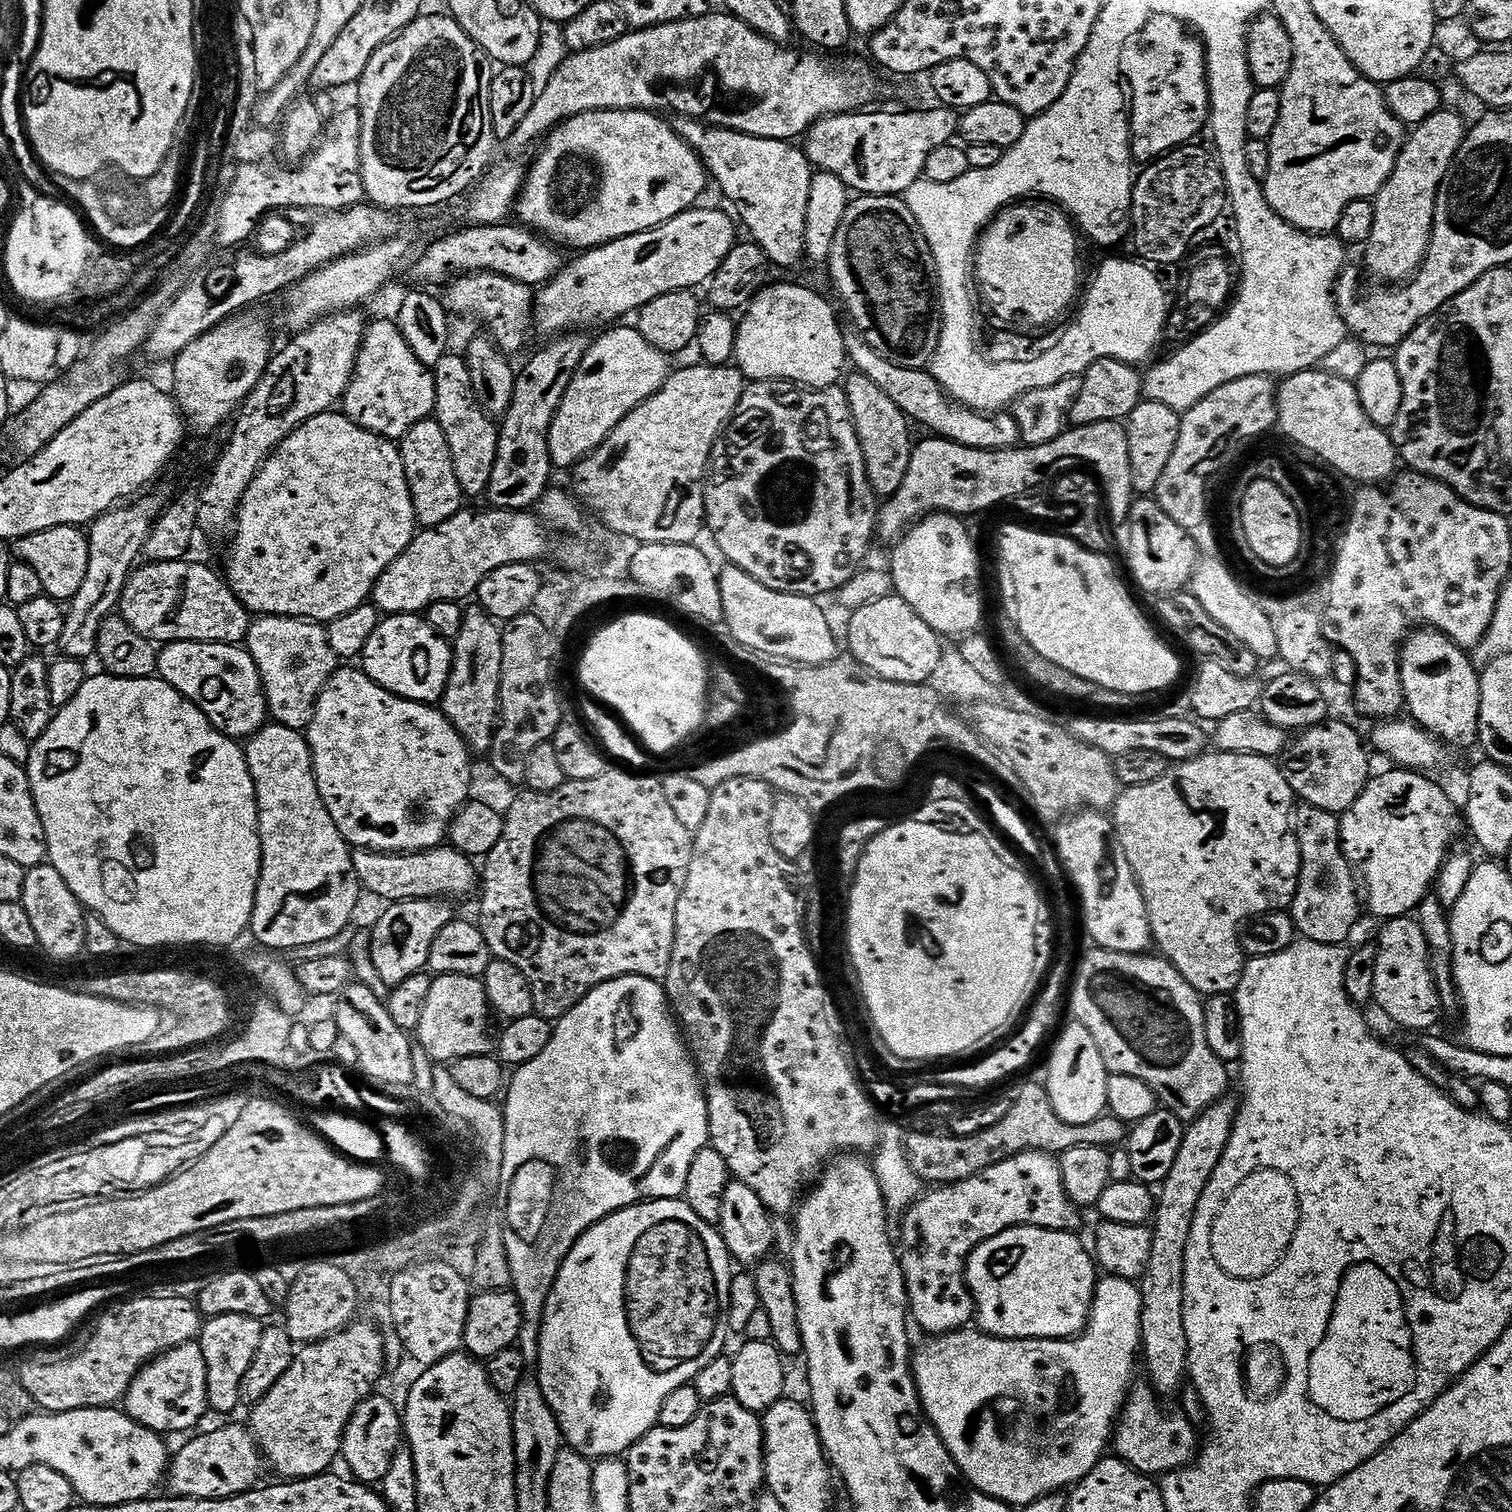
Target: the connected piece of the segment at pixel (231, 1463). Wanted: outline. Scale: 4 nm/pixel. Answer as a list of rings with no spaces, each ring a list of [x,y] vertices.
[[[220,1426],[208,1430],[205,1436],[196,1436],[180,1453],[170,1460],[170,1475],[166,1485],[173,1497],[189,1500],[218,1500],[237,1496],[253,1487],[256,1480],[256,1456],[258,1452],[250,1443],[243,1428]]]

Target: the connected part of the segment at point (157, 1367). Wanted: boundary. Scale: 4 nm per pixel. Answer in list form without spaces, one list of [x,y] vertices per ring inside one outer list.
[[[189,1342],[179,1348],[167,1349],[144,1365],[128,1385],[126,1393],[127,1415],[137,1424],[152,1429],[157,1434],[164,1432],[184,1432],[192,1428],[196,1420],[209,1415],[207,1386],[200,1384],[200,1362],[196,1353],[200,1351],[195,1343]]]

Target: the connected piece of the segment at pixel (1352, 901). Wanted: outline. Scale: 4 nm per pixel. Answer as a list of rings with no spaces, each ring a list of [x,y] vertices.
[[[1302,804],[1294,814],[1294,831],[1301,858],[1300,880],[1295,895],[1291,897],[1288,913],[1303,939],[1324,945],[1343,945],[1360,916],[1360,908],[1362,912],[1362,896],[1358,894],[1360,884],[1354,874],[1354,877],[1350,874],[1332,877],[1330,889],[1322,881],[1331,866],[1347,865],[1348,862],[1340,843],[1339,819],[1318,807]]]

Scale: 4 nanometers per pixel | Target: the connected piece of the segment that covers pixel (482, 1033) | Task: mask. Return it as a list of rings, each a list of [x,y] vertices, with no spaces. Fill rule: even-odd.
[[[437,975],[429,983],[420,1006],[420,1018],[414,1025],[419,1047],[432,1060],[455,1062],[466,1056],[483,1056],[488,1048],[488,1016],[490,1005],[483,979],[475,975]],[[420,1039],[420,1040],[419,1040]],[[421,1044],[421,1045],[420,1045]]]

